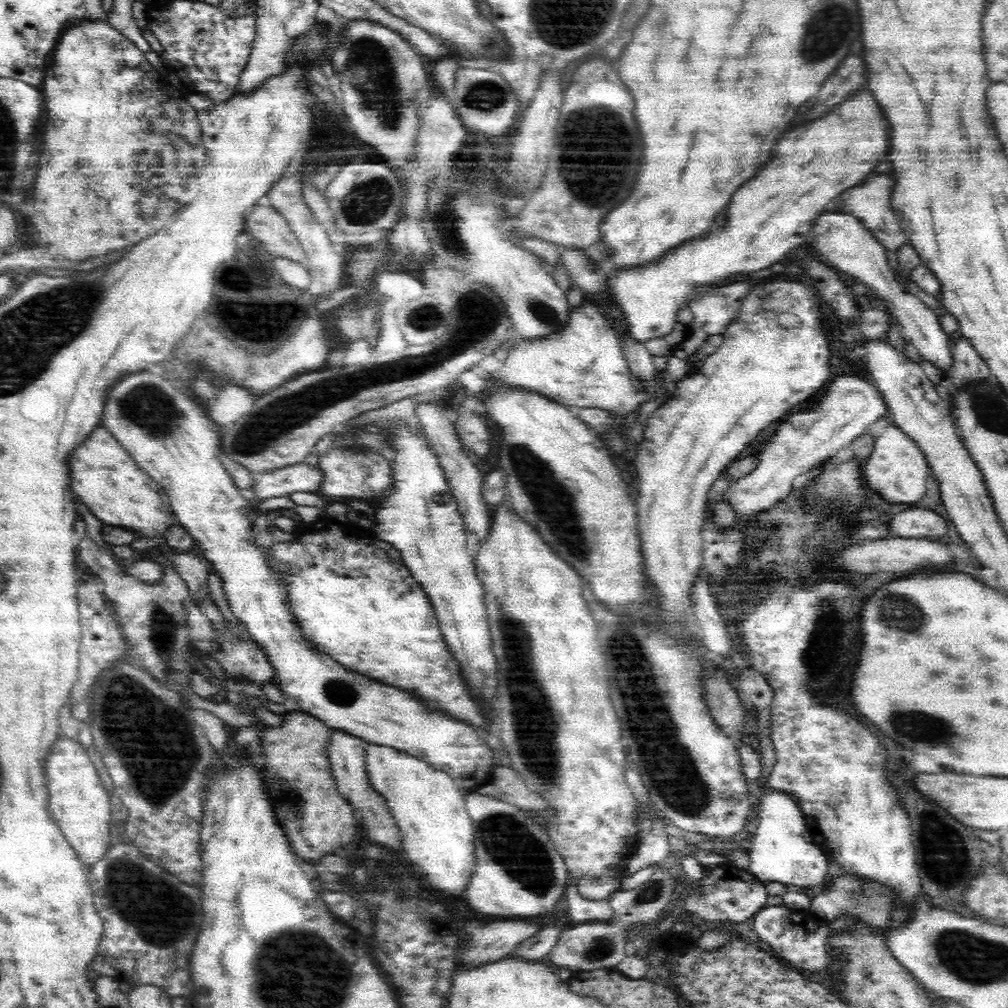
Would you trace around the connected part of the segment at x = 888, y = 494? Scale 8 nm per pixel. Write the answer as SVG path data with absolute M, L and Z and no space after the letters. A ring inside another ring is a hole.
M887 425L886 430L875 439L874 452L864 466L868 486L890 502L921 501L928 492L926 489L928 472L930 472L930 466L920 447L916 445L916 441L908 438L908 435L900 428L896 428L896 425Z

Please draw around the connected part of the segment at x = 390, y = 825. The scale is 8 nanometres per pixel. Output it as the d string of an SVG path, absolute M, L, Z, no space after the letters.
M334 730L331 740L328 743L328 756L331 765L331 771L336 781L338 792L352 808L356 808L362 814L364 826L370 832L368 836L392 850L398 850L402 844L402 835L397 827L396 821L392 818L392 813L386 805L386 799L374 790L372 783L368 780L368 771L366 771L365 750L369 743L364 740L350 736L340 730Z

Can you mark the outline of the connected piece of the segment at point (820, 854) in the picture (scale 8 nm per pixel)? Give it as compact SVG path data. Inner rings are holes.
M768 787L757 807L758 830L754 834L754 842L751 842L750 873L758 880L776 880L794 886L820 884L828 874L828 857L818 845L804 840L806 819L796 799L784 791Z

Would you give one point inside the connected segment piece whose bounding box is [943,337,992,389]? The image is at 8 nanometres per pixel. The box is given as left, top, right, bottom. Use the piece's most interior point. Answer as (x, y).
(967, 367)

